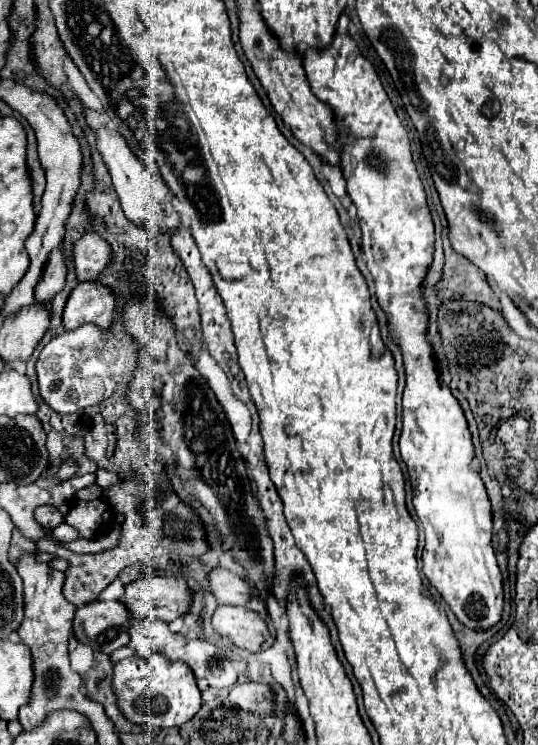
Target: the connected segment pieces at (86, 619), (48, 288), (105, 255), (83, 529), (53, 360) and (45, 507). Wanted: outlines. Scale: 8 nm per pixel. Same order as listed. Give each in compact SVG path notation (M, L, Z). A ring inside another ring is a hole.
M96 600L76 610L72 630L78 642L112 654L116 648L128 644L128 620L130 614L122 602Z
M52 250L44 274L36 284L36 302L52 302L52 298L64 288L66 282L66 266L62 258L62 250Z
M86 232L72 248L72 260L78 282L94 280L100 270L110 262L110 256L110 246L98 234Z
M72 502L72 508L66 516L66 524L78 530L80 538L94 538L100 532L100 526L112 518L112 510L106 502Z
M84 324L72 332L52 338L40 352L36 376L42 400L58 414L74 414L106 400L120 382L126 368L136 364L136 344L128 338L112 336L94 324Z
M42 504L42 506L38 506L38 508L34 510L34 520L36 520L38 524L42 524L46 530L52 530L52 528L56 528L58 524L64 522L64 516L58 512L56 506L52 506L52 504Z

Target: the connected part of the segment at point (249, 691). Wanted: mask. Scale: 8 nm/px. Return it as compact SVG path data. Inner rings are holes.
M244 682L244 684L234 684L228 700L242 710L254 710L258 714L270 714L272 712L272 694L266 684L256 684L256 682Z

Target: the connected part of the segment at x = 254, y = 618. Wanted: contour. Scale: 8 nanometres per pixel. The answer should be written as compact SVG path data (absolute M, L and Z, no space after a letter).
M218 606L212 614L212 626L218 634L230 638L234 646L248 652L258 652L258 648L266 650L274 644L266 622L244 606Z

